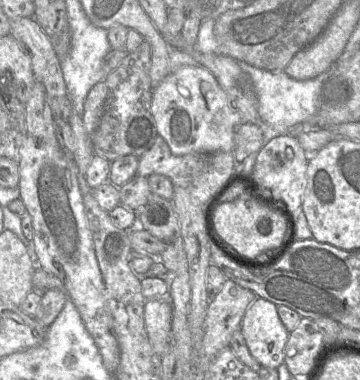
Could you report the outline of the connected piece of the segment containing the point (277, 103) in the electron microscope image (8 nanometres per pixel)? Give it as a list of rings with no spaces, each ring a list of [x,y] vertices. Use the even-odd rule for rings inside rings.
[[[240,63],[250,76],[258,101],[259,124],[265,136],[265,142],[286,133],[289,127],[297,123],[306,123],[314,117],[319,106],[322,86],[329,77],[326,71],[313,79],[296,80],[284,70],[265,70],[246,63]]]

